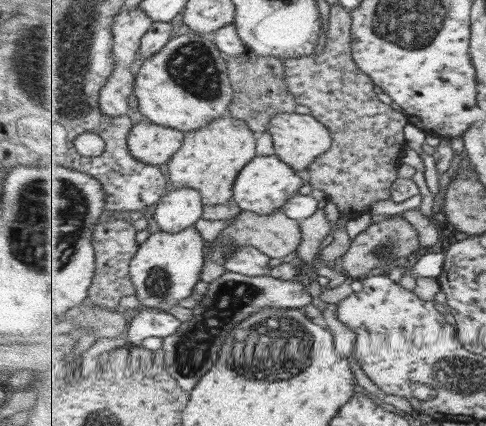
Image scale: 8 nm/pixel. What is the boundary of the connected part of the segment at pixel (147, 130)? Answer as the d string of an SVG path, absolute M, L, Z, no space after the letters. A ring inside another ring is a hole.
M142 118L139 123L132 125L128 145L137 160L158 166L168 163L183 146L184 140L182 130L153 124Z

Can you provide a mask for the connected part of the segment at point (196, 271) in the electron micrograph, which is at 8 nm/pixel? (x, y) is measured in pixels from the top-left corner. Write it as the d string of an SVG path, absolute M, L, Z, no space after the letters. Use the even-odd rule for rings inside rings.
M194 225L175 234L157 231L140 244L130 272L141 308L168 313L171 308L193 296L205 268L205 241Z

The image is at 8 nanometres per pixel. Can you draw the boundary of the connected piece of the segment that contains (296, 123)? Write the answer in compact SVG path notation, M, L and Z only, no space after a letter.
M277 114L271 118L267 132L271 134L275 154L295 170L307 169L323 157L333 146L333 133L324 122L319 121L312 114Z

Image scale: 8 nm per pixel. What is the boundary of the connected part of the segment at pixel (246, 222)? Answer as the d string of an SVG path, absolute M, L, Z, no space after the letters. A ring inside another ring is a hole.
M283 209L271 212L271 214L241 211L239 217L225 228L221 235L212 240L211 257L224 264L231 247L253 246L271 258L286 260L294 256L295 250L301 244L301 226L299 223L300 221L289 218Z

